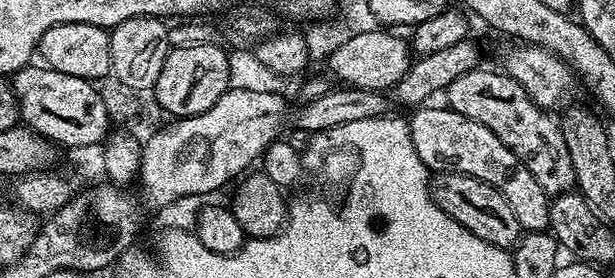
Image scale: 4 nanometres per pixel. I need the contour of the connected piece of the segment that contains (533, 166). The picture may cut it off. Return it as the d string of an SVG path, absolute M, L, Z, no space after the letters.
M476 68L457 76L445 91L446 105L461 116L469 116L469 120L477 120L477 124L485 124L533 172L537 184L545 188L548 196L569 194L576 189L573 160L569 160L569 148L565 148L563 127L555 122L548 111L543 110L533 101L506 72L483 70Z

